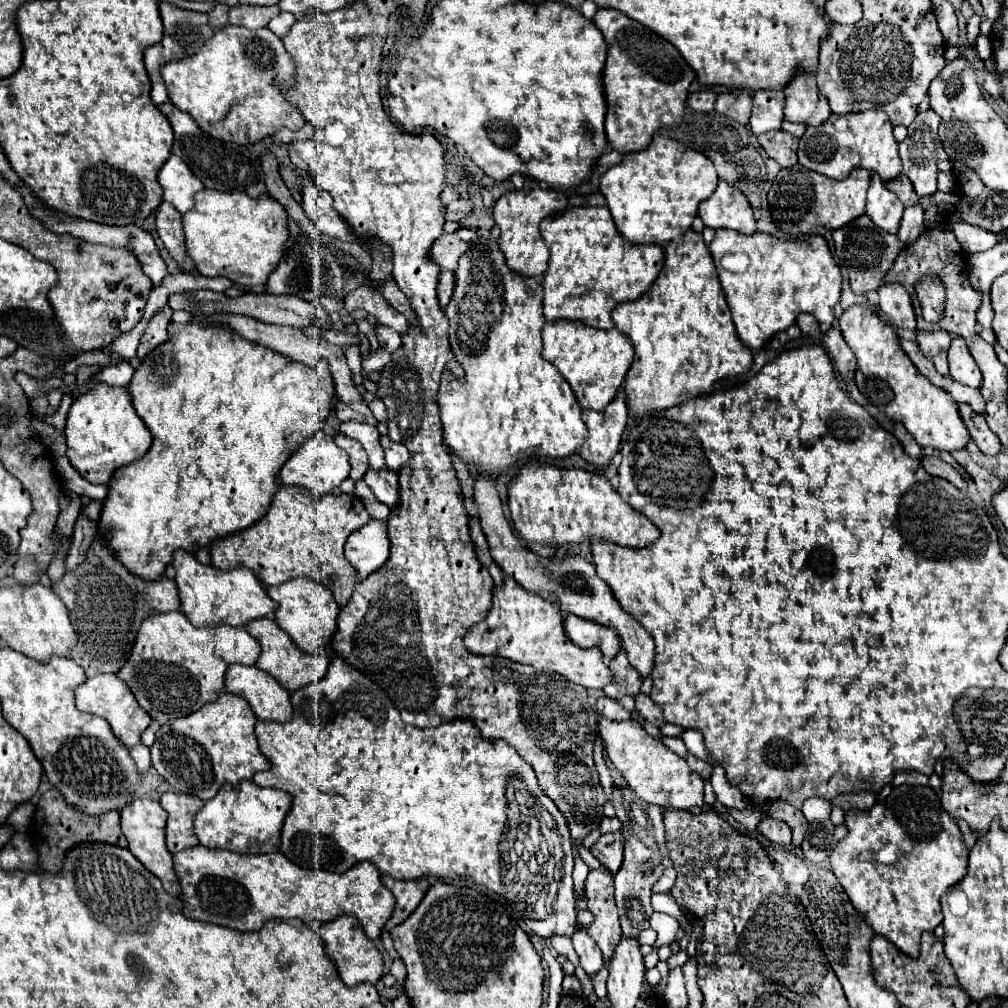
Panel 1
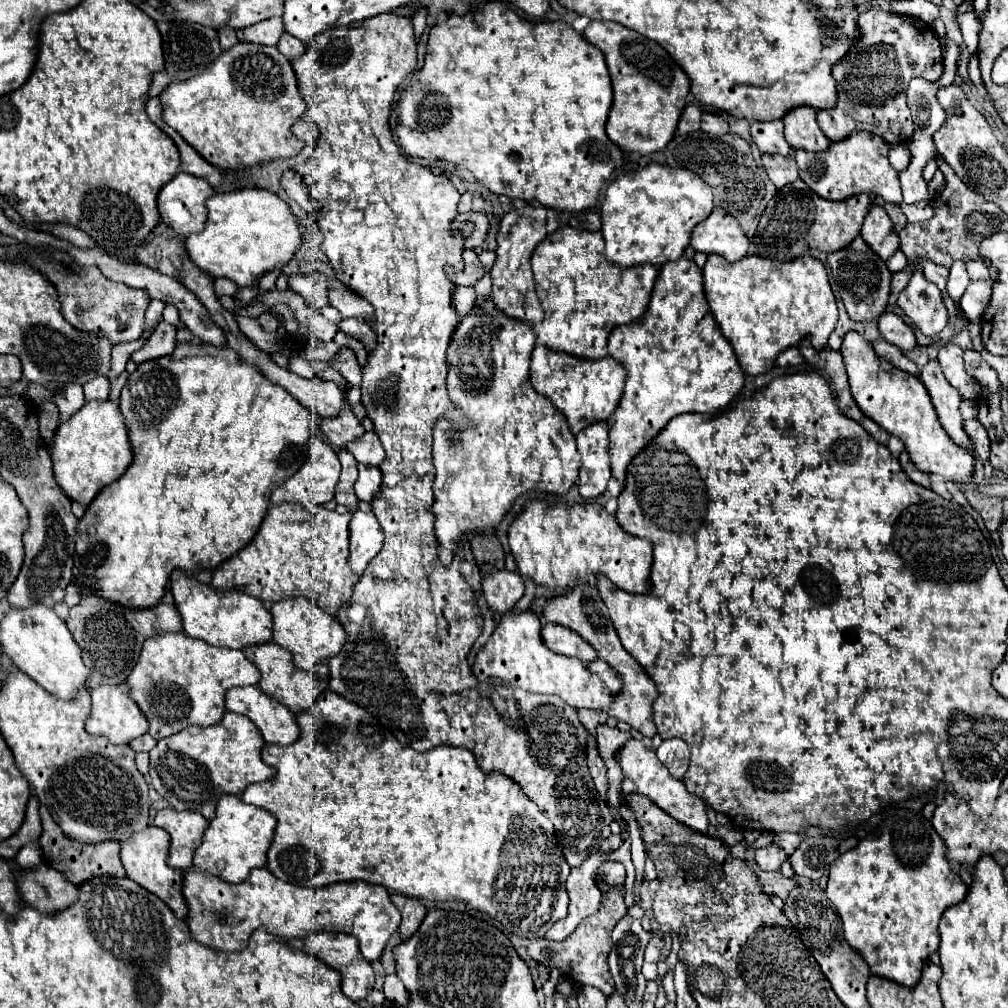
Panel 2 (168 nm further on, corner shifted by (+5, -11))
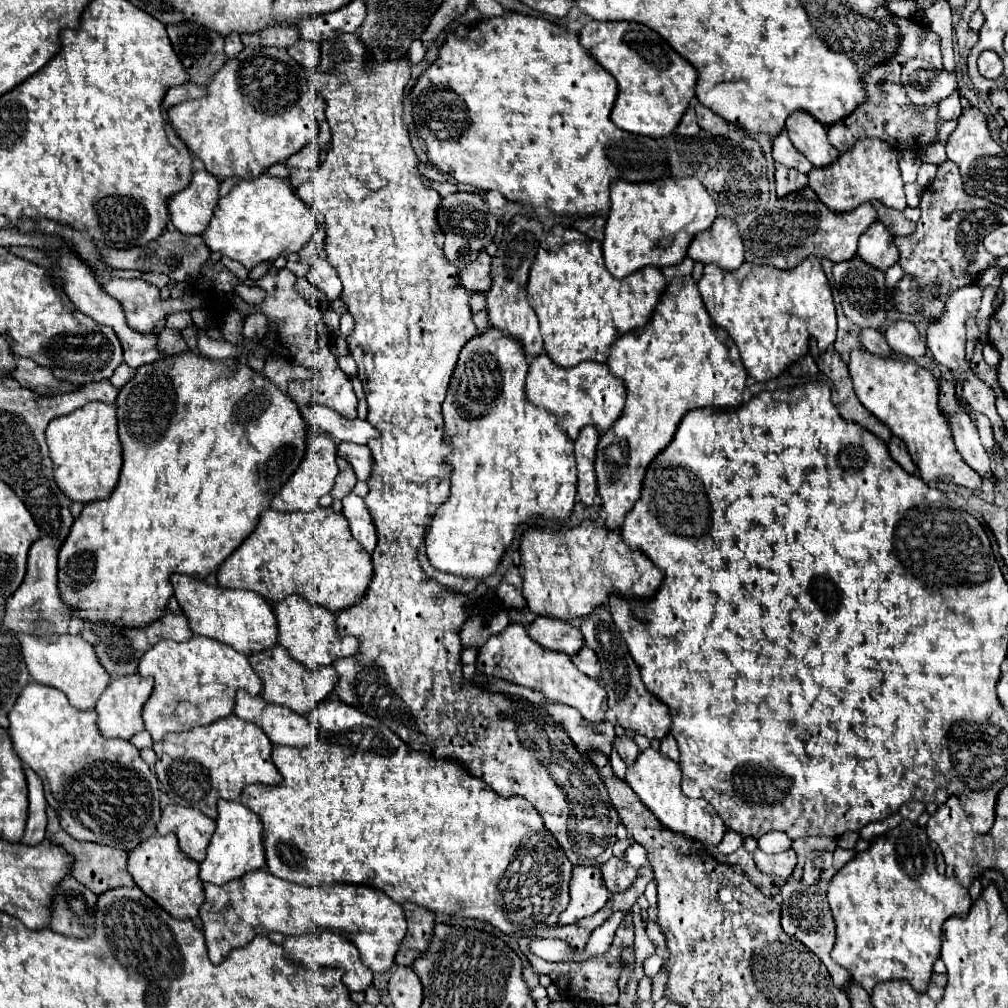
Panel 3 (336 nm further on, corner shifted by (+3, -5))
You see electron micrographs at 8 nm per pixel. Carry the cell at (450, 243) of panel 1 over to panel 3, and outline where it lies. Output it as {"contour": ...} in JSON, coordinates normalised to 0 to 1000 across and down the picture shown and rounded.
{"contour":[[[477,248],[473,258],[455,270],[455,282],[467,292],[483,290],[487,284],[485,270],[487,270],[487,254],[481,248]]]}

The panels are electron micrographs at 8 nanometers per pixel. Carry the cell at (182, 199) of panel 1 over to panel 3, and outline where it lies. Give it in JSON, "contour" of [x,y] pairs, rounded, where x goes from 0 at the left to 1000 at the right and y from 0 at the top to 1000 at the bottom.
{"contour":[[[205,169],[191,173],[186,188],[168,198],[170,220],[180,232],[201,232],[217,198],[217,179]]]}

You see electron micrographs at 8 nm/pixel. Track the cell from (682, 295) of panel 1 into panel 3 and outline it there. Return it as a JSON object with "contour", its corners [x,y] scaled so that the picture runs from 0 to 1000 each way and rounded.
{"contour":[[[688,274],[666,278],[644,321],[640,321],[634,327],[628,327],[626,331],[616,333],[604,349],[602,363],[606,371],[620,381],[622,399],[612,419],[594,435],[590,472],[592,472],[594,500],[596,506],[600,508],[598,522],[604,526],[616,526],[622,506],[626,506],[626,502],[634,496],[638,470],[642,468],[646,454],[650,454],[650,450],[662,444],[678,413],[684,407],[699,405],[699,403],[711,403],[711,405],[733,403],[735,391],[739,387],[741,367],[733,355],[729,339],[725,339],[719,327],[715,327],[709,319],[705,319]]]}

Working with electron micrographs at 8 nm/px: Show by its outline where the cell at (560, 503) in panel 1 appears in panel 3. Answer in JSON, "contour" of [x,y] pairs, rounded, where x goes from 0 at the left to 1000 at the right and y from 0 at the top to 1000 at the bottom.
{"contour":[[[578,518],[572,524],[564,526],[545,526],[545,524],[525,524],[517,534],[517,560],[515,569],[519,571],[519,591],[523,595],[523,603],[533,611],[545,611],[561,617],[568,617],[580,613],[604,599],[606,589],[614,589],[618,593],[644,595],[658,577],[658,567],[634,546],[622,546],[616,530],[610,526],[600,526],[592,518]]]}

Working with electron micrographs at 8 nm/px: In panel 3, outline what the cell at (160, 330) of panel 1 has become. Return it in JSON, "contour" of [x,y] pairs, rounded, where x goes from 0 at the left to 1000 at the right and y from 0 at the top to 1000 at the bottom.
{"contour":[[[160,327],[158,331],[158,347],[166,353],[172,353],[172,351],[182,351],[182,349],[188,349],[182,333],[178,327]]]}

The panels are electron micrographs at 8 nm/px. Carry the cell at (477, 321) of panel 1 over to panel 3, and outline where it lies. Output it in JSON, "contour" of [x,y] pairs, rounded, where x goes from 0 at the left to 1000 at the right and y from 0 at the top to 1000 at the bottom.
{"contour":[[[491,325],[471,333],[455,351],[455,359],[439,399],[439,435],[449,442],[449,448],[441,454],[447,462],[447,490],[432,506],[422,530],[424,554],[432,565],[479,577],[493,565],[513,522],[525,512],[539,512],[549,518],[559,518],[568,508],[572,490],[568,438],[563,431],[559,431],[559,425],[555,425],[551,413],[521,397],[523,365],[525,361],[515,339],[501,335]]]}

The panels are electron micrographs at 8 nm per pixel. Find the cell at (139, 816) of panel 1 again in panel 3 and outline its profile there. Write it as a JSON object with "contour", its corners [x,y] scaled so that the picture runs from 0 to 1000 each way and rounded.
{"contour":[[[174,827],[166,829],[150,829],[144,835],[140,835],[130,847],[128,847],[128,867],[132,869],[134,877],[162,903],[166,903],[172,911],[184,911],[189,913],[195,921],[199,921],[197,913],[197,899],[203,895],[201,875],[197,873],[197,857],[189,851],[186,851],[176,837]]]}

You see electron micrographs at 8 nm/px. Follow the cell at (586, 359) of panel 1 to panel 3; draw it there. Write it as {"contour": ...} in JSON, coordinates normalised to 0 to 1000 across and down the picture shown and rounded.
{"contour":[[[539,349],[537,355],[529,355],[523,369],[523,381],[521,381],[521,393],[523,399],[531,403],[541,403],[547,411],[553,413],[553,419],[557,425],[561,425],[563,433],[570,437],[578,423],[590,423],[594,431],[614,415],[620,399],[620,387],[618,379],[610,375],[602,361],[594,359],[576,359],[570,365],[557,365]]]}

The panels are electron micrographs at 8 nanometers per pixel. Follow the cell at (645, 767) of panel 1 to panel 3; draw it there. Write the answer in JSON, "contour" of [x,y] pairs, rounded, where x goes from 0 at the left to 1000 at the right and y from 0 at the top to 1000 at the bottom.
{"contour":[[[648,742],[638,744],[632,756],[622,762],[620,776],[626,780],[632,792],[648,806],[648,810],[654,813],[658,821],[670,827],[680,827],[682,831],[695,835],[697,839],[703,839],[703,837],[711,839],[715,835],[719,827],[719,819],[709,808],[709,804],[705,804],[705,798],[701,798],[699,794],[691,794],[691,792],[688,794],[688,792],[678,790],[674,758],[662,752],[660,748],[656,748],[654,744],[648,744]]]}

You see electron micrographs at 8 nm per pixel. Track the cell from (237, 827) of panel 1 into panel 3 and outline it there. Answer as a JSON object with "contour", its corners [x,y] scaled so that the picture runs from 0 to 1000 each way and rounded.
{"contour":[[[217,794],[215,796],[217,812],[213,827],[205,841],[205,851],[199,855],[197,871],[209,877],[225,877],[227,873],[239,871],[249,863],[263,861],[263,841],[261,841],[261,819],[257,810],[253,810],[247,802],[243,802],[235,794]]]}

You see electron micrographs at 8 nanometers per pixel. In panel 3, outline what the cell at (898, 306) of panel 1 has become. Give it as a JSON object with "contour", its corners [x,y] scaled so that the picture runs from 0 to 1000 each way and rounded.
{"contour":[[[890,317],[886,319],[880,327],[878,327],[878,335],[880,335],[880,341],[884,343],[884,347],[892,353],[898,353],[898,355],[912,355],[920,349],[920,343],[918,343],[918,337],[912,333],[910,325],[900,319],[900,317]]]}

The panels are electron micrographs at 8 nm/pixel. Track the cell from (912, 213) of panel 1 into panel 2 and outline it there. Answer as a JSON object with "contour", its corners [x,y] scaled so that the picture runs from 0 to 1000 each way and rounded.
{"contour":[[[890,248],[890,250],[880,258],[880,264],[882,264],[882,268],[884,268],[884,270],[892,270],[892,268],[896,268],[896,266],[900,264],[898,252],[896,252],[894,248]]]}

